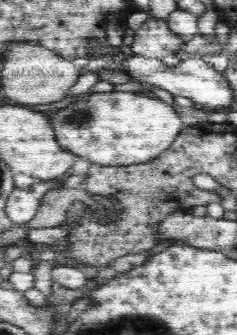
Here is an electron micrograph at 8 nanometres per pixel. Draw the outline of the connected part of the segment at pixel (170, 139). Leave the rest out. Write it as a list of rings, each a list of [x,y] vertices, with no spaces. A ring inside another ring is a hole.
[[[122,90],[90,94],[46,116],[58,146],[104,167],[149,163],[169,149],[184,127],[180,114],[160,98]]]

